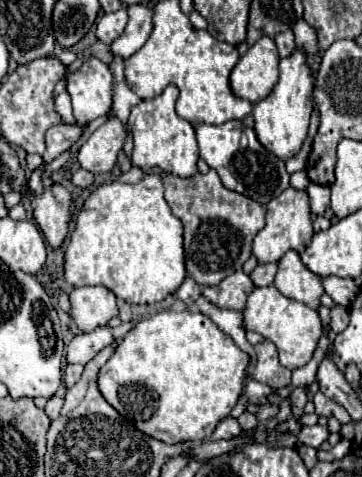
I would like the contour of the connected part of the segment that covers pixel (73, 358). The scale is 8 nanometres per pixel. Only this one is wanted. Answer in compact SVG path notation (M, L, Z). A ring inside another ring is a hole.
M130 320L130 322L122 322L118 328L104 326L104 328L96 328L94 332L74 336L66 350L68 364L88 364L112 340L124 338L124 334L128 334L128 330L132 330L132 326L136 326L136 322L138 320Z

